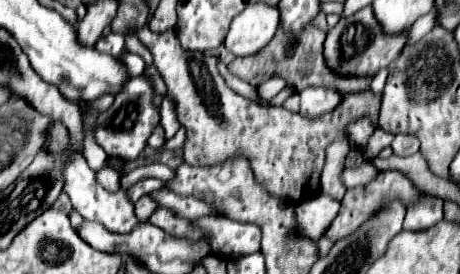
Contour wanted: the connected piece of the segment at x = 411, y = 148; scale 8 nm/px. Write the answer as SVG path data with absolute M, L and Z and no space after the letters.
M395 136L391 142L391 150L397 156L411 156L419 152L419 140L415 136Z

